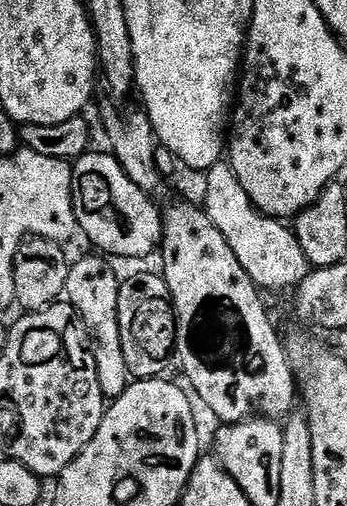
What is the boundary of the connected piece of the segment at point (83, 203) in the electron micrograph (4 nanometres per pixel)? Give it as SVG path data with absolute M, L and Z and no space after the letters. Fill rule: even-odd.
M86 151L72 162L77 228L85 231L93 246L110 258L153 257L161 243L162 210L149 202L152 201L150 194L131 181L112 152L93 152Z

